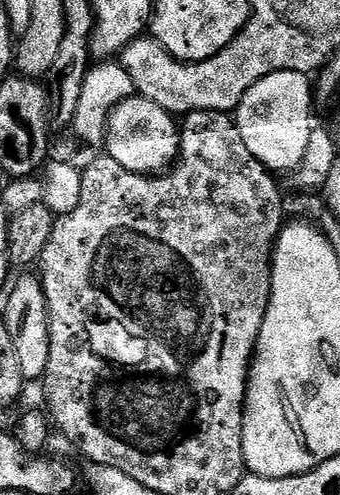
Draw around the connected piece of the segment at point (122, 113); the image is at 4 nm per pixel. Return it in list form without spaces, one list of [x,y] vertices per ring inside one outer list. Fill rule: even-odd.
[[[131,97],[122,102],[106,125],[105,154],[119,165],[137,175],[162,173],[178,158],[180,127],[175,116],[160,105],[141,97]]]

